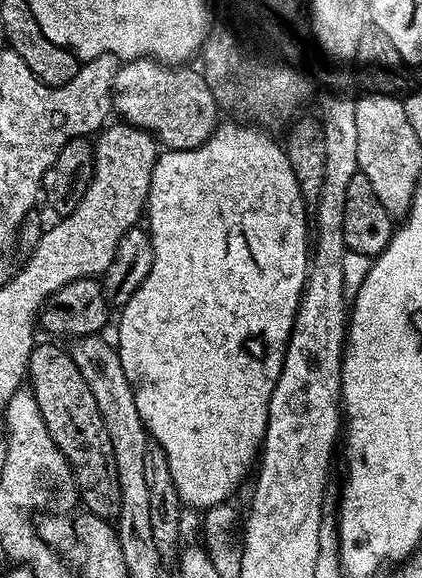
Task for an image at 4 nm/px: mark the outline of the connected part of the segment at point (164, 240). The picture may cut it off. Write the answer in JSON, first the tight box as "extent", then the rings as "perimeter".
{"extent":[116,122,310,510],"perimeter":[[[246,122],[230,123],[234,124],[219,123],[208,142],[198,148],[163,151],[154,164],[144,209],[154,261],[152,270],[148,270],[148,278],[144,278],[136,294],[132,294],[132,298],[128,298],[128,302],[121,305],[122,317],[118,320],[118,340],[116,339],[120,366],[124,366],[124,374],[128,374],[128,382],[136,400],[136,410],[140,412],[140,418],[151,441],[162,447],[166,455],[178,499],[183,505],[199,510],[229,501],[230,491],[241,482],[242,475],[249,468],[251,471],[259,455],[262,439],[266,437],[268,402],[280,378],[290,331],[294,328],[296,310],[302,301],[302,291],[306,288],[306,274],[310,266],[308,216],[306,220],[308,202],[302,197],[285,147],[279,141],[277,144],[270,137],[271,133],[261,127],[251,126]]]}

